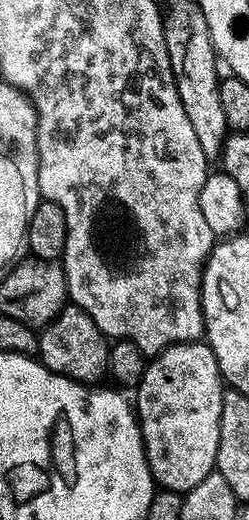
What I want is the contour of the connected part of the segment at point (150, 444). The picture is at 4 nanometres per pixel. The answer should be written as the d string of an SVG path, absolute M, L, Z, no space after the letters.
M201 340L169 345L147 364L136 392L138 426L154 480L163 490L185 495L216 469L224 392L216 355Z

